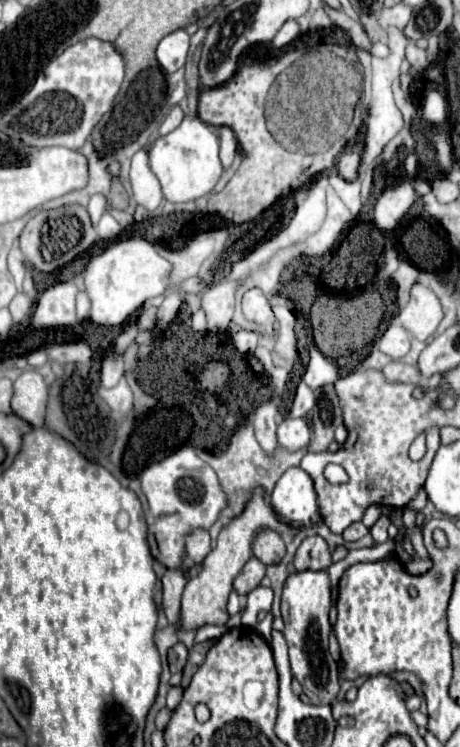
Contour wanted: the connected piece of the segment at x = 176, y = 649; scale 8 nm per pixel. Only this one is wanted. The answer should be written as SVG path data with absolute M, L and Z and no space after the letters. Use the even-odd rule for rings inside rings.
M182 643L174 645L174 647L168 651L168 665L170 665L170 671L172 671L172 673L182 671L182 667L186 665L186 657L188 657L188 649L186 649Z

